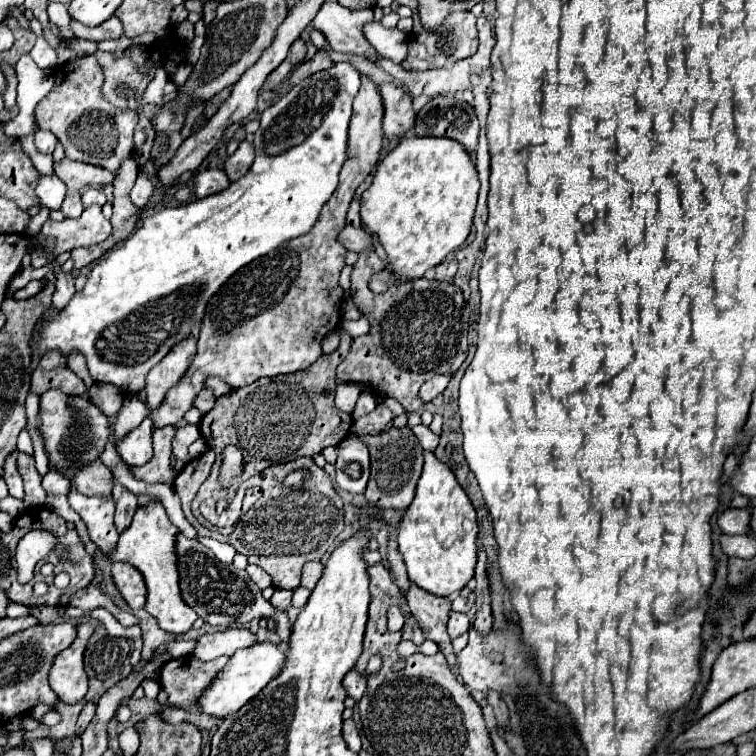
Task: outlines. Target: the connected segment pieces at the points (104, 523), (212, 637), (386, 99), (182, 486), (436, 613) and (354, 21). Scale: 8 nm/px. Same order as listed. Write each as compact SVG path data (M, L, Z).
M71 487L67 499L69 499L69 505L85 521L89 537L93 539L97 549L101 549L103 553L109 553L115 547L115 541L119 537L119 531L113 525L115 501L105 497L83 495L75 487Z
M225 629L225 631L203 635L197 641L191 655L201 659L201 661L211 661L211 659L217 659L221 655L231 657L237 649L251 647L255 641L257 639L249 629Z
M393 83L381 85L379 91L385 105L385 117L383 117L385 135L391 141L401 141L415 123L411 95L403 87L397 87Z
M207 451L207 453L203 453L203 455L199 455L197 459L191 459L183 469L181 469L181 473L177 475L177 479L175 479L175 491L177 491L177 495L181 497L181 507L183 507L183 511L185 511L185 517L187 517L187 521L197 529L197 533L199 535L215 535L213 531L209 531L209 529L205 529L203 525L199 525L199 521L193 517L193 513L191 513L191 501L193 501L193 497L195 497L195 493L197 493L197 487L205 481L205 477L209 475L209 469L211 469L211 465L213 465L213 461L215 461L215 451Z
M411 581L409 591L407 591L407 603L409 603L411 615L415 617L415 621L423 629L423 635L439 645L439 649L445 655L449 667L453 671L457 671L457 667L459 667L457 665L457 655L453 653L451 637L447 633L447 619L449 619L449 611L451 611L451 599L431 595L431 593L419 589Z
M323 3L313 19L313 27L319 29L333 51L369 57L375 61L377 51L367 43L363 27L373 21L373 9L351 11L339 3Z

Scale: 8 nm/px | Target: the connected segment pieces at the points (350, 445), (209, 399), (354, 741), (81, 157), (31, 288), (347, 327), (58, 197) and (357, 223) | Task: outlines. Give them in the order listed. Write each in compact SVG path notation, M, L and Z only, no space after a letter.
M349 435L339 445L339 457L335 463L337 485L349 493L363 493L369 479L369 451L355 437Z
M203 389L203 391L197 395L197 399L195 399L195 407L201 409L201 413L207 413L207 411L215 405L215 401L217 401L217 397L213 395L213 391L211 391L211 389Z
M347 719L347 721L343 723L343 739L345 739L345 743L347 743L347 747L349 747L351 751L355 751L355 753L361 751L361 739L359 739L357 727L355 727L355 723L353 723L351 719Z
M93 55L57 65L53 69L53 79L55 85L51 93L37 105L35 111L39 129L51 131L63 143L65 155L69 159L99 165L117 175L121 163L133 157L135 151L133 133L139 123L137 111L121 111L101 97L99 65L93 61Z
M34 280L34 281L31 281L23 289L17 291L13 297L16 300L28 299L29 297L32 297L32 296L36 295L37 293L39 293L39 291L41 291L41 289L42 289L41 281Z
M359 317L357 321L347 321L347 319L343 319L341 325L339 325L339 329L345 331L345 333L349 333L351 337L357 337L357 335L367 333L367 329L369 329L369 321L367 321L365 317Z
M57 175L41 177L41 181L37 185L37 197L39 197L41 205L45 205L49 209L59 209L65 199L65 183Z
M359 197L351 201L351 207L347 211L347 223L355 229L361 229L361 219L359 219Z

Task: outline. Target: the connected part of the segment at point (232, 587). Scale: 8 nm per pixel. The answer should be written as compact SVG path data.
M177 533L175 541L175 555L177 555L177 569L179 569L179 587L183 601L195 609L195 613L209 625L243 625L253 619L273 619L281 643L285 647L289 645L291 637L291 621L287 611L277 609L271 601L263 599L261 589L247 577L245 571L235 569L233 565L221 563L207 547L203 547L199 541L191 541L183 533Z

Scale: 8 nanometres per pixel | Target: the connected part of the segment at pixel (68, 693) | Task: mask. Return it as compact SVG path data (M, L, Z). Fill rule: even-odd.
M83 623L83 633L77 635L71 647L55 655L49 671L49 685L67 703L77 703L87 693L87 673L83 669L83 651L93 633L89 623Z

